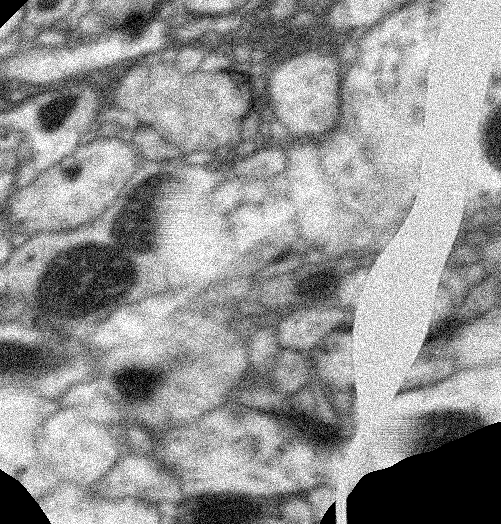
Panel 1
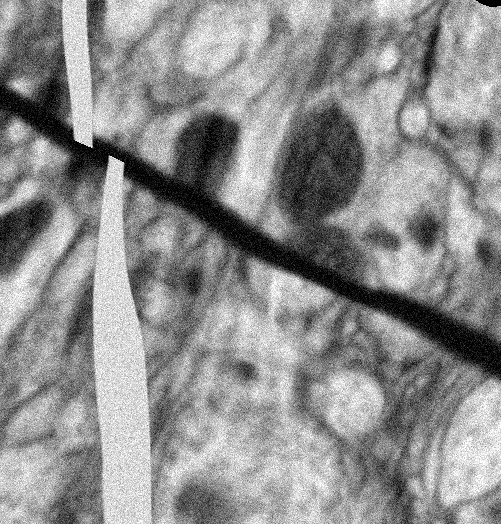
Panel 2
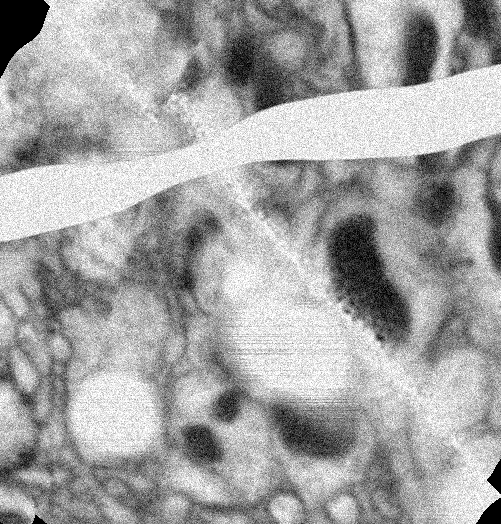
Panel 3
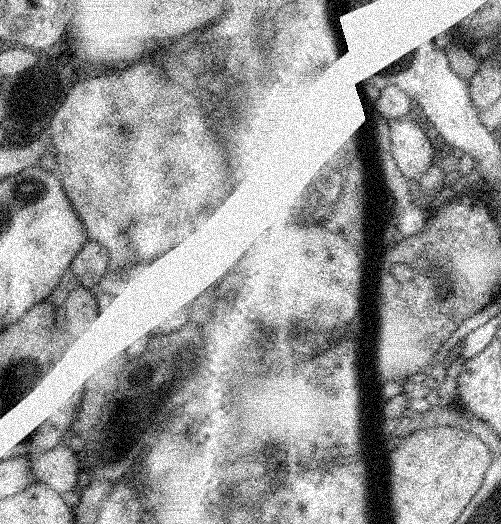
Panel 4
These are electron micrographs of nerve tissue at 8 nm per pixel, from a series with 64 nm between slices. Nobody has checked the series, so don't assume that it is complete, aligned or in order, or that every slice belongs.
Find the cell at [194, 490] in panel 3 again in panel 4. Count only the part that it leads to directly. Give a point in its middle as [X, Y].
[416, 155]

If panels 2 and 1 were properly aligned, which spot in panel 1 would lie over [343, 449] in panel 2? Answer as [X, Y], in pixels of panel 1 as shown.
[344, 69]

